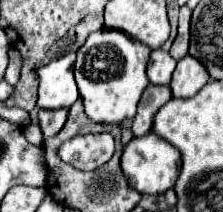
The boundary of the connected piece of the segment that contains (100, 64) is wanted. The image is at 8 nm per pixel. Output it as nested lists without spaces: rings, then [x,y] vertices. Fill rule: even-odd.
[[[101,28],[89,34],[87,42],[77,52],[73,70],[87,118],[97,124],[121,124],[125,118],[135,116],[137,102],[149,84],[145,76],[149,52],[151,50],[139,40],[119,34],[119,30]]]

